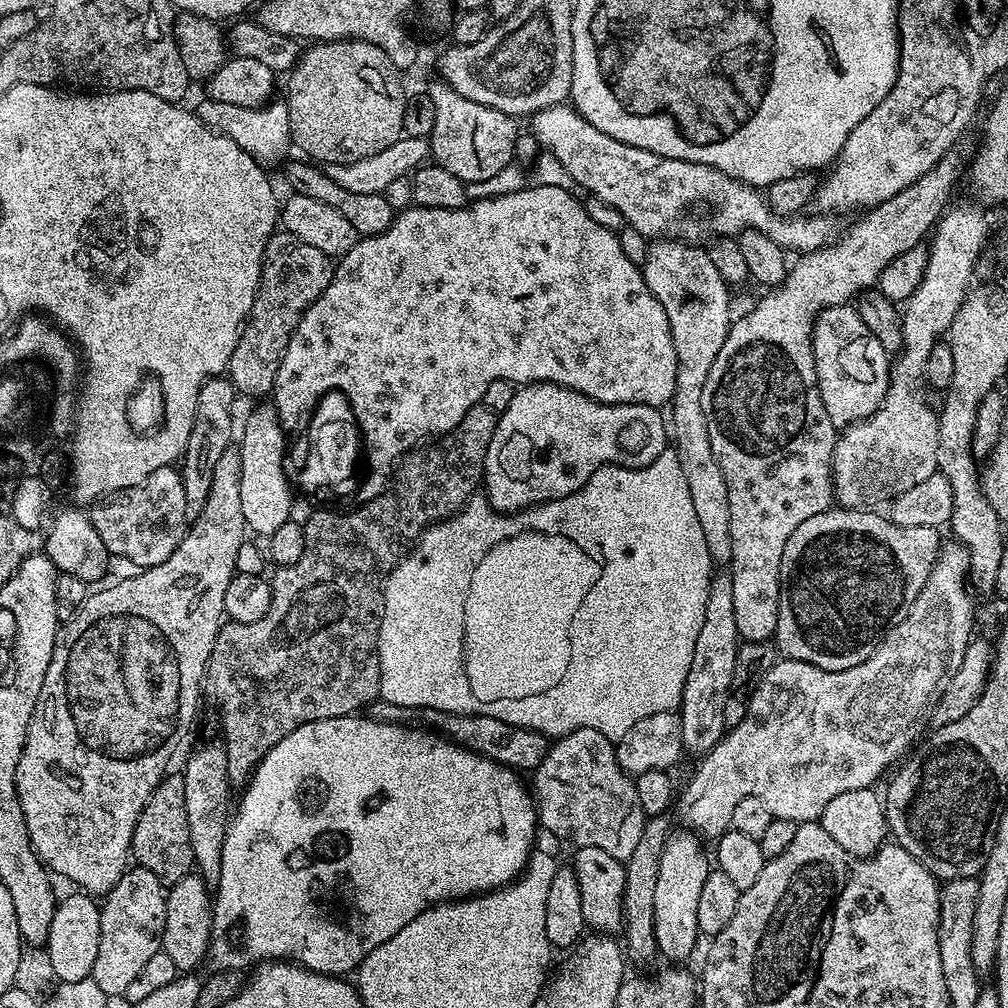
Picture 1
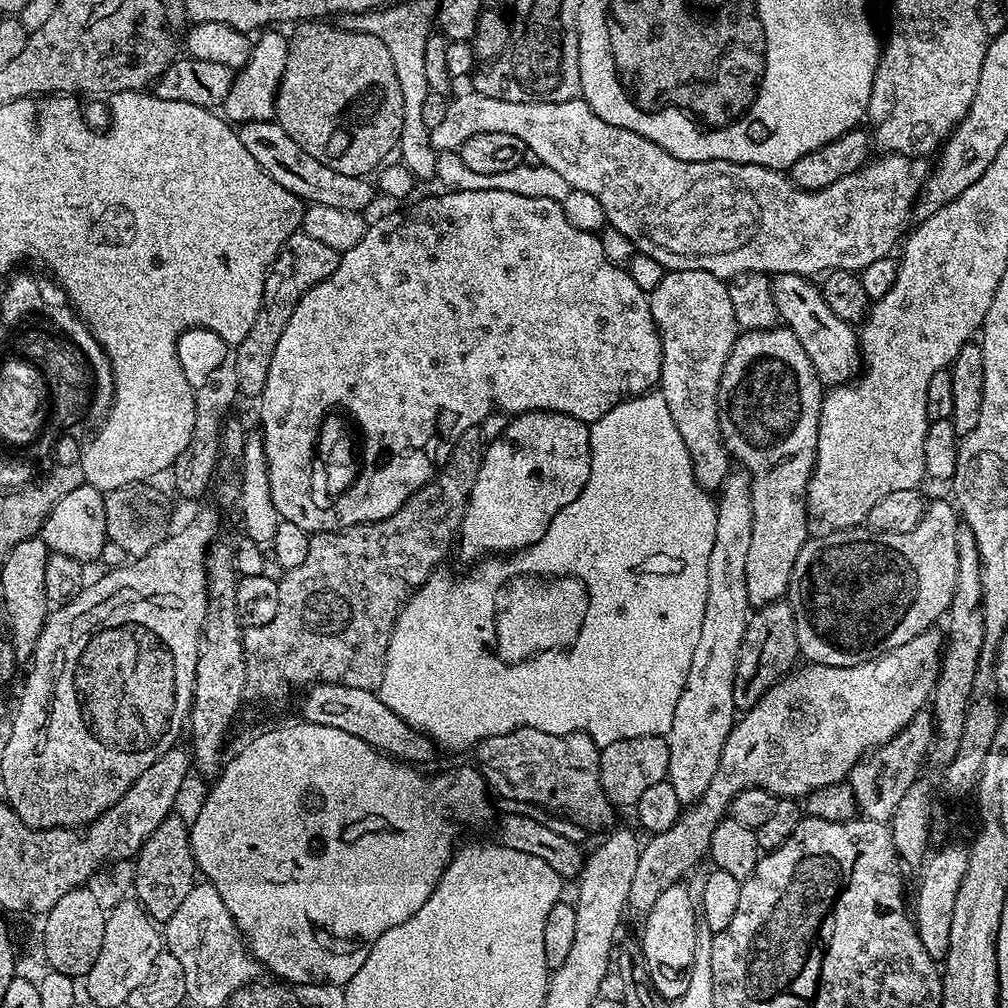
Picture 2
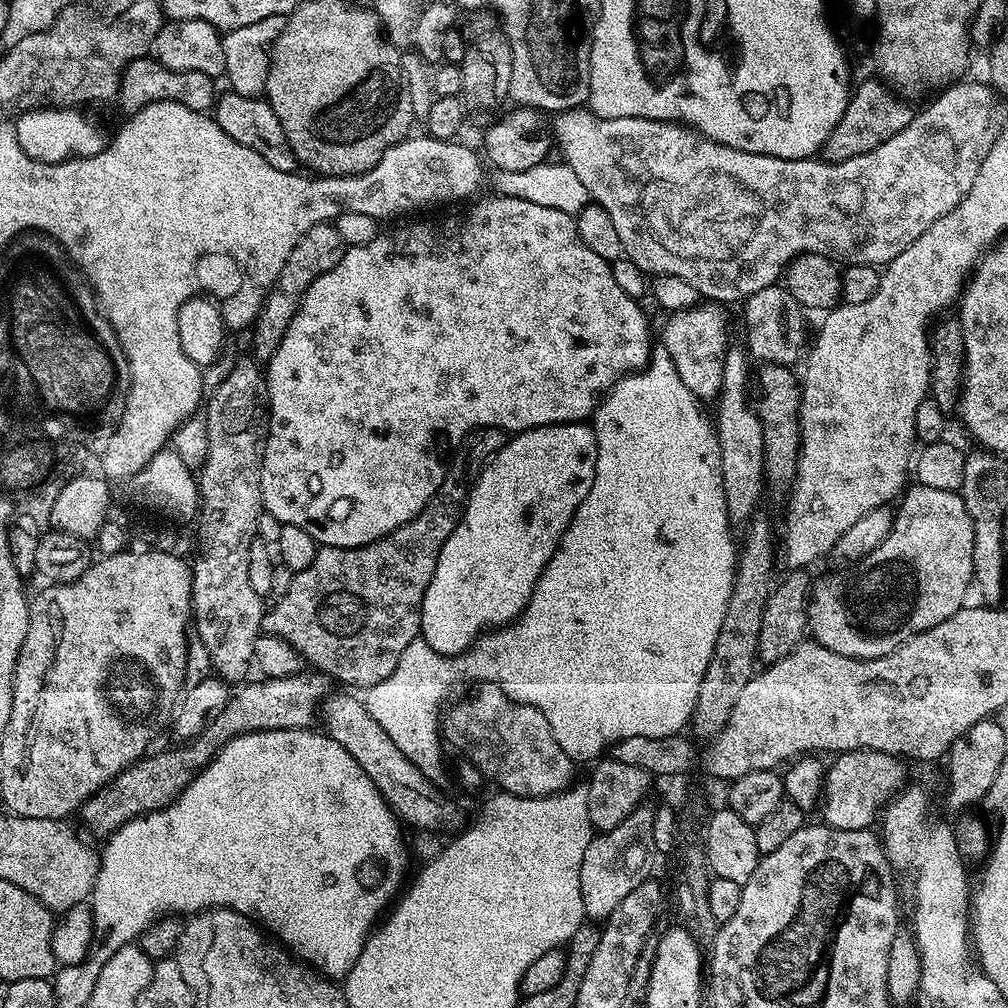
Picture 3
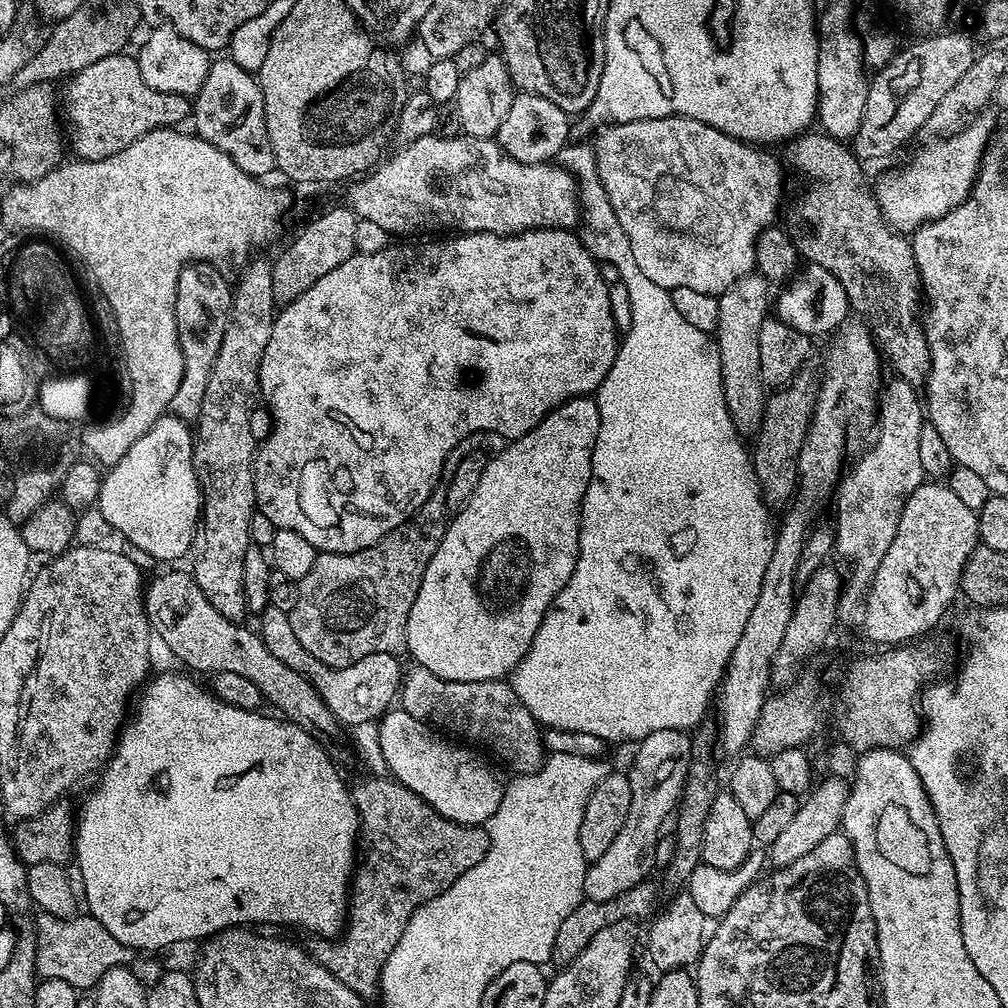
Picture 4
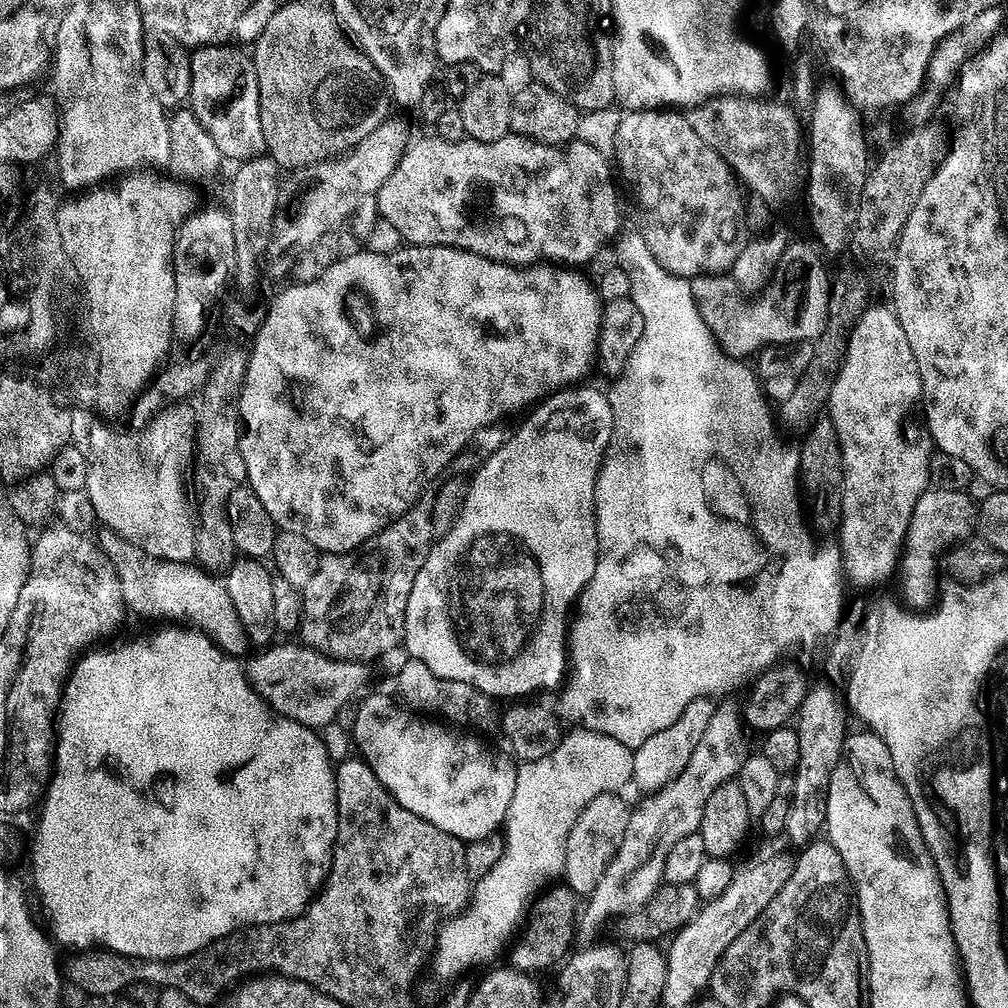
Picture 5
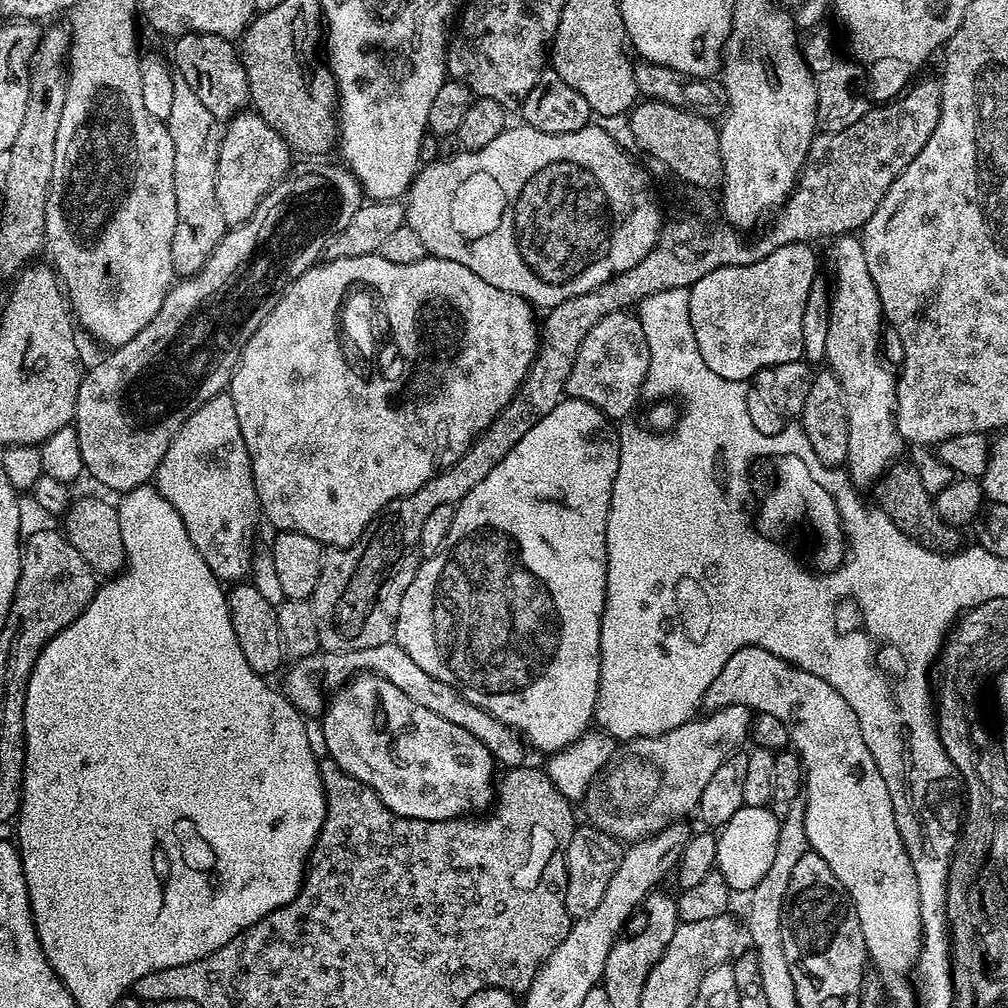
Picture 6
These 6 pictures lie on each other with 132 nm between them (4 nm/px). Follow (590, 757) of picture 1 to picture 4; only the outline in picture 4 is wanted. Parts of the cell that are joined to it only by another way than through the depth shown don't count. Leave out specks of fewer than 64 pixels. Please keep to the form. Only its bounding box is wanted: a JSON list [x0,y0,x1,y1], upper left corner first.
[398,666,546,773]

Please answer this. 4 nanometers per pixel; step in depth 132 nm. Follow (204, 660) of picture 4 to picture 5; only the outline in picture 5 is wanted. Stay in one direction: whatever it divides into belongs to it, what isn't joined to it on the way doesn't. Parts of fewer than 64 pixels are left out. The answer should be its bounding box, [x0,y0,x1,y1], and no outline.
[99,528,246,658]

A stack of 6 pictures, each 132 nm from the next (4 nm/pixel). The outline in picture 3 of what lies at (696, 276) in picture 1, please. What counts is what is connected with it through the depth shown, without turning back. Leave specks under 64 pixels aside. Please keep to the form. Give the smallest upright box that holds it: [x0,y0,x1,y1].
[662,302,730,402]

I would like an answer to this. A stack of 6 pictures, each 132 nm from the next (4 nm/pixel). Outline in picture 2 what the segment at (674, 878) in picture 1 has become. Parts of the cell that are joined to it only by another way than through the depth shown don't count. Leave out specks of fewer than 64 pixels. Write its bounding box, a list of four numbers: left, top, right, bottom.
[638,882,698,1002]

